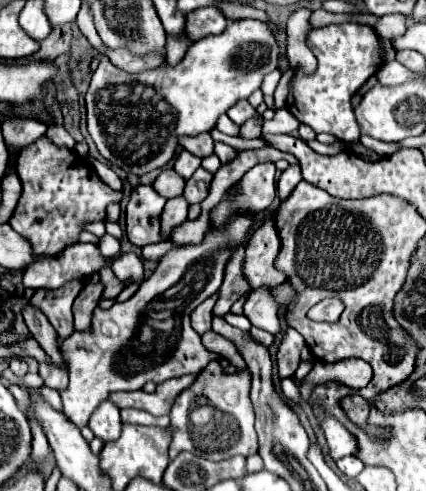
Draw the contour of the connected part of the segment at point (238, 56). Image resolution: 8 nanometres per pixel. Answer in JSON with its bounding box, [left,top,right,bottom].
[86,19,278,175]

